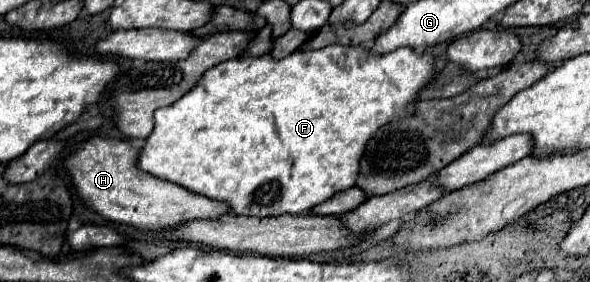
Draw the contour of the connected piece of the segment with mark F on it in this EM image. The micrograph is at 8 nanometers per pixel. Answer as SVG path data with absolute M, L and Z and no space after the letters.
M326 46L322 50L308 50L308 52L294 52L282 60L274 60L270 54L258 56L258 58L234 58L234 60L226 60L214 68L210 68L208 72L202 74L202 78L196 82L196 86L186 92L180 100L176 100L170 106L158 108L154 112L154 130L152 134L146 138L146 144L140 152L138 158L138 168L160 178L166 182L174 182L194 194L206 196L210 200L218 200L218 202L226 202L228 210L232 214L242 214L242 216L258 216L258 218L266 218L266 216L282 216L282 214L302 214L308 212L310 208L314 208L316 204L322 204L324 200L332 198L336 192L348 190L354 186L356 182L356 174L358 174L358 162L360 156L364 152L366 142L370 140L370 136L386 122L402 118L408 110L406 106L410 102L414 102L416 94L432 80L434 76L434 66L432 66L432 58L428 54L416 54L410 48L398 48L390 54L384 56L370 56L366 54L366 50L362 48L348 48L348 46Z

